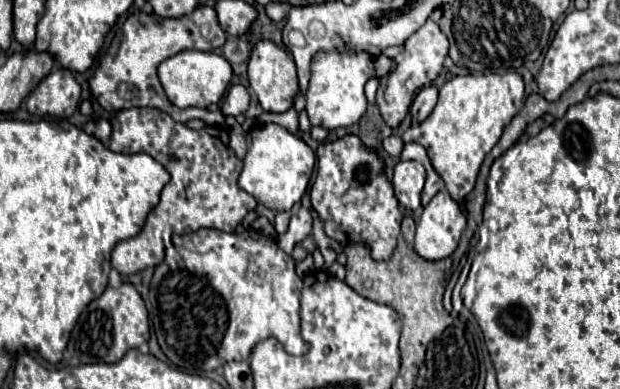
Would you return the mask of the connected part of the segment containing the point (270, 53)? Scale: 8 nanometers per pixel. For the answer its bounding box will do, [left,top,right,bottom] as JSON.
[248,41,298,113]

